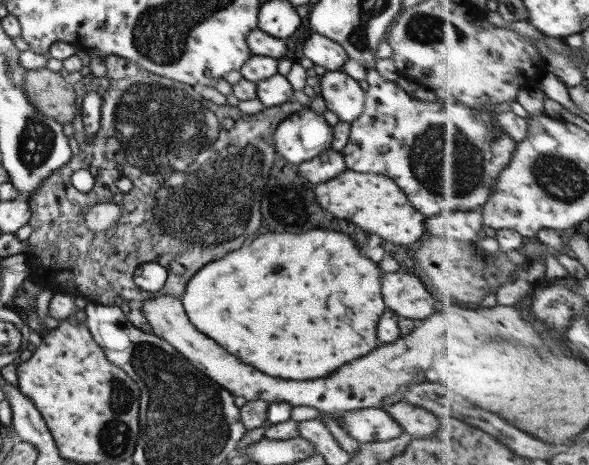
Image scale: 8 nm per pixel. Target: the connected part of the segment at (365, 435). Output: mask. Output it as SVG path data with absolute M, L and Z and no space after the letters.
M378 406L342 414L339 423L345 433L359 444L391 440L403 434L401 425Z

